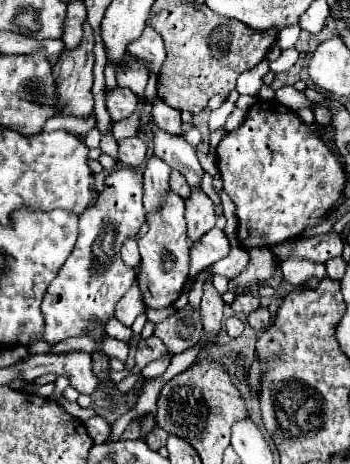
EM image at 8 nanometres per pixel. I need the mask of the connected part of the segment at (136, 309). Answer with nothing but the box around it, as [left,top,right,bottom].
[114,286,144,326]

